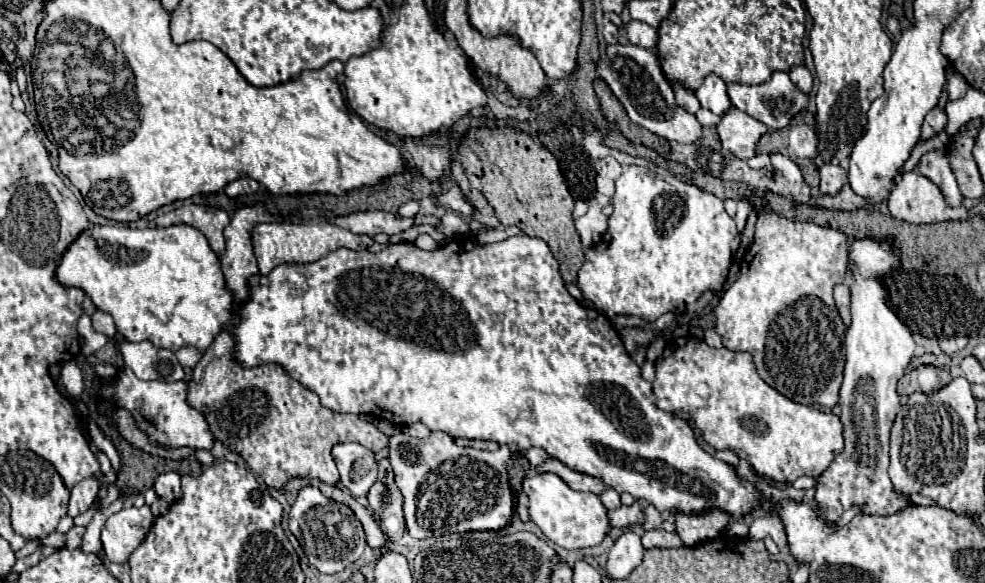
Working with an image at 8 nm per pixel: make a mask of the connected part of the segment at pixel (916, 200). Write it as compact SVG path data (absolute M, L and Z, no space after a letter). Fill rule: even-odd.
M905 172L887 200L889 214L911 224L933 224L945 220L967 220L965 206L947 206L941 190L933 182L925 182L923 174Z

